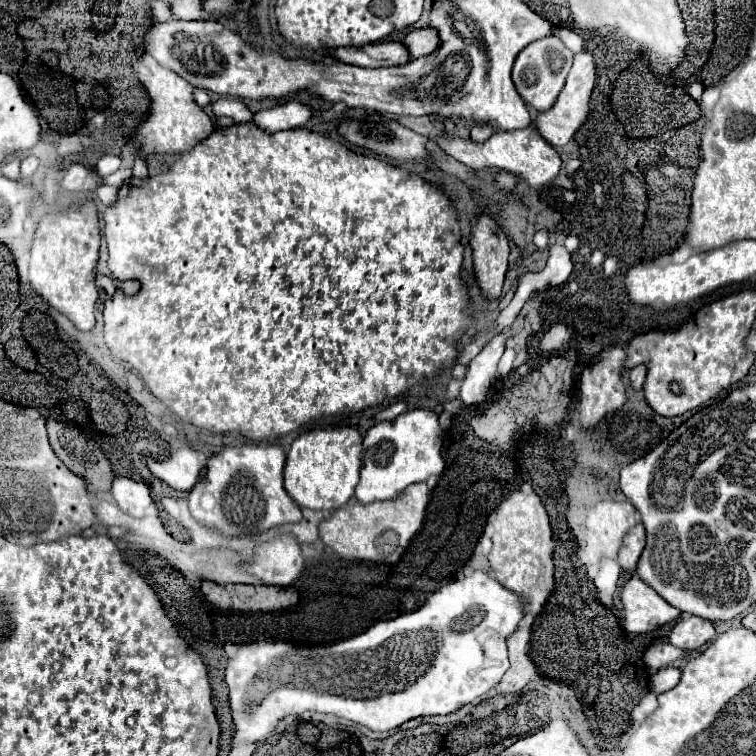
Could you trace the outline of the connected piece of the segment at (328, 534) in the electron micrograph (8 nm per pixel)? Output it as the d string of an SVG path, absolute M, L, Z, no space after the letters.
M411 484L401 496L389 502L373 504L345 504L331 514L329 520L319 524L321 540L347 560L371 560L371 562L397 562L409 540L423 524L425 508L429 502L427 484Z

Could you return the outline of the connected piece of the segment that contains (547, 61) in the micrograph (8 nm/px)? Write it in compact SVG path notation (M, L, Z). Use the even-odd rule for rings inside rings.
M547 36L543 40L529 44L527 48L521 50L521 54L517 56L515 66L513 66L513 84L519 92L519 96L539 112L551 108L551 104L555 104L555 100L565 84L571 62L573 62L573 52L557 36Z

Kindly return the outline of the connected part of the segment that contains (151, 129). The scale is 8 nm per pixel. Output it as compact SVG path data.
M143 54L133 64L133 70L139 82L147 88L153 102L149 118L139 126L137 134L133 136L133 140L137 142L137 150L159 152L159 154L185 152L185 150L191 150L199 140L203 140L207 134L213 132L211 118L193 100L193 86L187 84L181 76L157 64L157 60L149 54Z

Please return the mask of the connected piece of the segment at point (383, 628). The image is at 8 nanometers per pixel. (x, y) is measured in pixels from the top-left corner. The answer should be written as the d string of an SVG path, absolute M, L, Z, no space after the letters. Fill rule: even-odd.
M475 570L471 576L455 580L431 594L419 610L377 622L367 628L367 632L337 644L311 648L291 646L287 642L243 644L239 646L239 652L229 658L225 668L231 718L235 724L231 748L241 742L265 740L271 736L279 720L285 716L301 716L303 712L333 714L337 718L353 720L373 732L395 730L419 716L451 714L499 684L509 664L505 640L515 632L521 618L523 610L517 596L491 580L489 574Z

